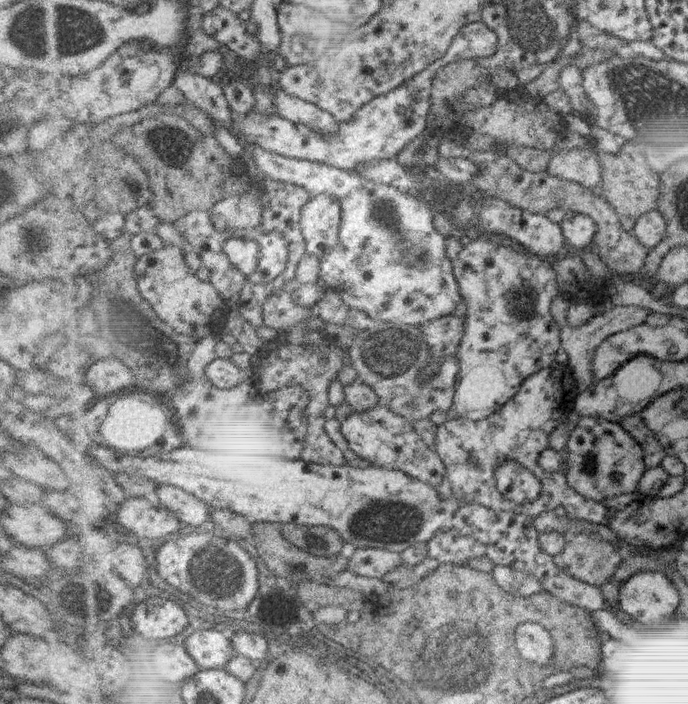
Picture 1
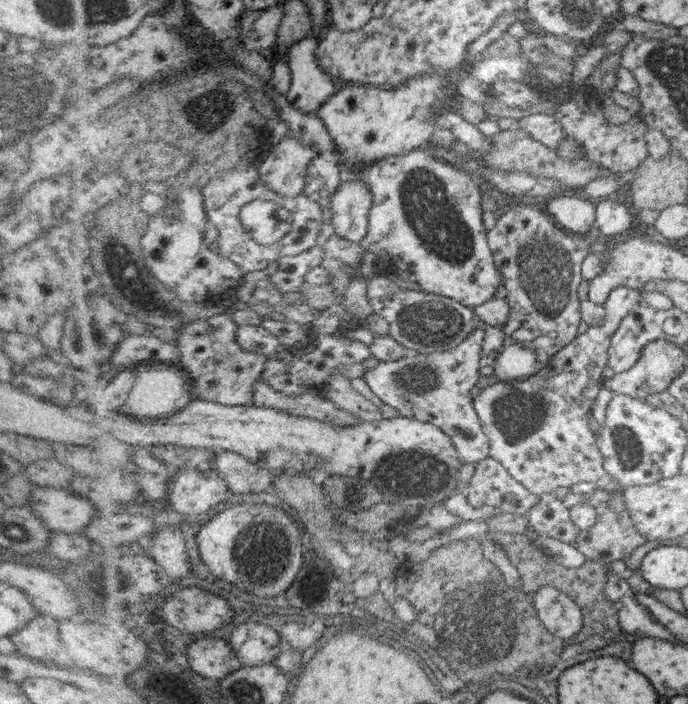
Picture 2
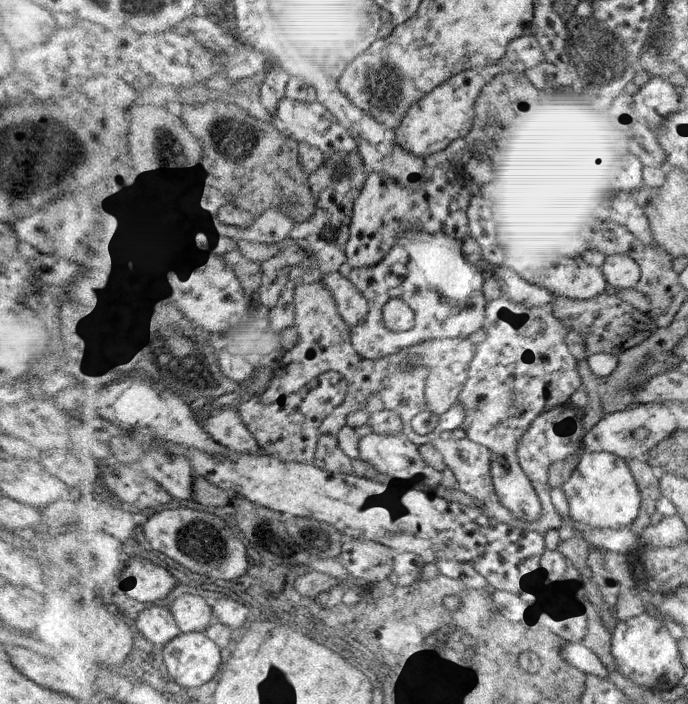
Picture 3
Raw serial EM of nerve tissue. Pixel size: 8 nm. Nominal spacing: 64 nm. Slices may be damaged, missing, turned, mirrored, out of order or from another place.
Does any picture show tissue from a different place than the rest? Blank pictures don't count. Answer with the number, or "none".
none

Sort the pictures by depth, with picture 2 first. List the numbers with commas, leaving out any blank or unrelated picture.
2, 1, 3

